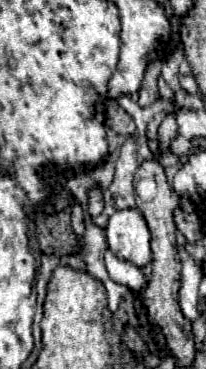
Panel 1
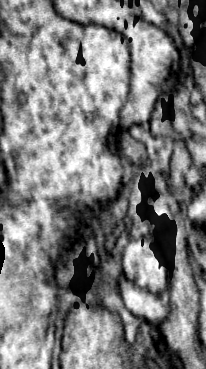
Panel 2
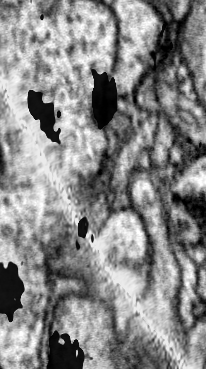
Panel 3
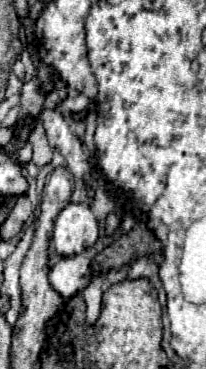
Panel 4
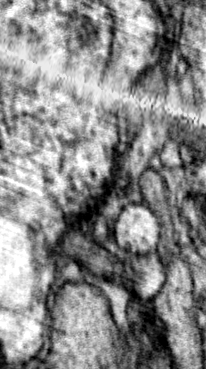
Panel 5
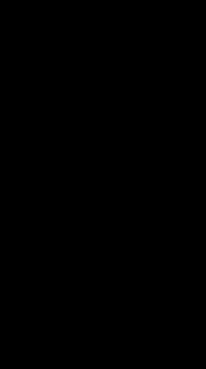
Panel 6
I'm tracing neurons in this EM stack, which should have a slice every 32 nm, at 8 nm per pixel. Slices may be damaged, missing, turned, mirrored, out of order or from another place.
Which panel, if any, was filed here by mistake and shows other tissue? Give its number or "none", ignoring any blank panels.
none

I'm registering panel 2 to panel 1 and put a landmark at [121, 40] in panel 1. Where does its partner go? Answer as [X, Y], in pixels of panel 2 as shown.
[131, 71]

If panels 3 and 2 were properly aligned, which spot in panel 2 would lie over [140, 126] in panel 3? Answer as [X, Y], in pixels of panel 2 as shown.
[156, 152]

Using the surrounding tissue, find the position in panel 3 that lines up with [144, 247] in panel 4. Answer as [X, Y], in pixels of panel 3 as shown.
[68, 266]

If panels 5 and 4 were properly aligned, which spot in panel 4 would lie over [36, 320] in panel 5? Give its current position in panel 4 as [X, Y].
[175, 318]

